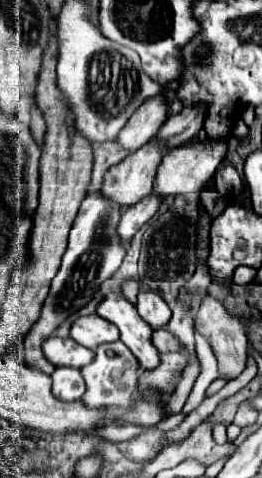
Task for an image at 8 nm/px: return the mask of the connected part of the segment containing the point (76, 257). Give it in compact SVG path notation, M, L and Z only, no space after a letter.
M99 190L89 192L85 196L85 200L81 202L79 214L77 214L71 234L69 234L69 246L63 254L61 268L51 282L49 296L41 310L41 318L35 322L35 326L31 328L31 332L25 338L25 362L29 364L29 368L35 368L45 374L51 374L55 370L55 366L43 356L41 342L45 338L49 338L51 332L69 314L75 314L85 302L89 302L95 288L99 288L103 280L111 278L113 272L121 266L121 262L125 258L125 248L119 244L119 234L117 234L121 212L123 212L123 208L119 208L117 204L111 204L111 200L105 200L105 196Z

